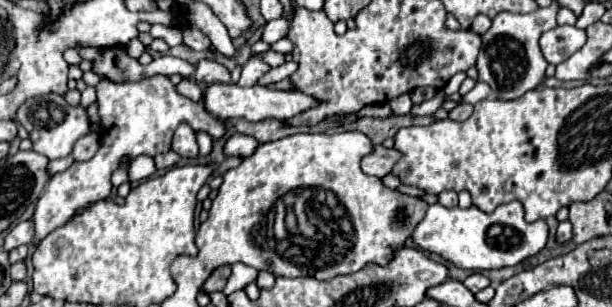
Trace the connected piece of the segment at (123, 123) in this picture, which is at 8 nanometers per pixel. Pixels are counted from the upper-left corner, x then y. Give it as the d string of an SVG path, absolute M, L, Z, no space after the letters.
M167 76L143 78L141 82L101 80L95 88L101 114L101 148L91 160L75 162L65 172L55 174L47 182L33 214L37 240L43 240L49 232L63 226L79 208L87 206L89 202L107 198L111 192L111 172L119 168L121 156L137 158L141 154L155 156L167 152L171 148L173 132L181 122L189 122L193 130L209 132L211 138L221 138L225 132L223 124L217 118L213 118L213 114L209 114L205 106L177 94L175 86Z

